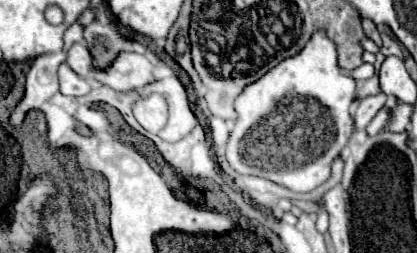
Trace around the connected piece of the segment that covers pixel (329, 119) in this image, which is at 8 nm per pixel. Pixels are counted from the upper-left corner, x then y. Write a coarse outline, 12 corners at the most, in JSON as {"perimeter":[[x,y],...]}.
{"perimeter":[[324,29],[246,85],[226,159],[310,193],[354,129]]}

